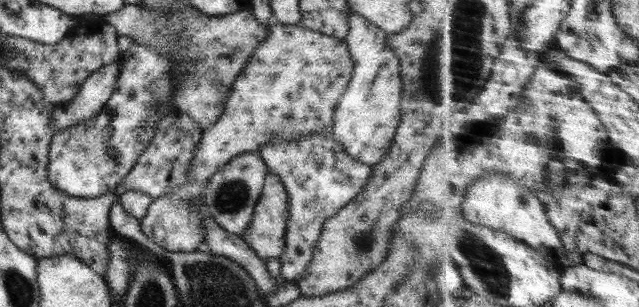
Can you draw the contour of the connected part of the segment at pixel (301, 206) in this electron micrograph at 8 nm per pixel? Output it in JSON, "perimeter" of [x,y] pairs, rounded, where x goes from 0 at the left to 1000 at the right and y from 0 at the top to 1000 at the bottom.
{"perimeter":[[[515,430],[509,443],[484,436],[474,450],[455,456],[455,463],[421,463],[421,469],[415,463],[415,476],[405,489],[404,502],[418,537],[419,560],[437,573],[449,619],[449,638],[452,638],[452,710],[448,723],[446,805],[437,853],[443,909],[462,915],[471,902],[474,879],[479,879],[479,866],[488,847],[491,805],[499,782],[505,726],[529,684],[534,684],[537,671],[546,664],[549,651],[556,651],[556,638],[562,625],[568,625],[568,612],[574,612],[574,599],[581,593],[581,544],[552,521]]]}

